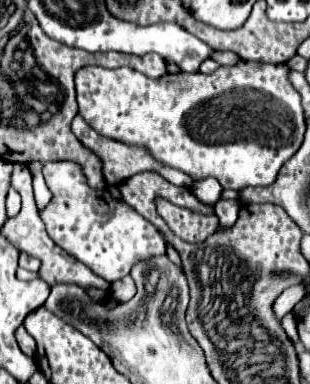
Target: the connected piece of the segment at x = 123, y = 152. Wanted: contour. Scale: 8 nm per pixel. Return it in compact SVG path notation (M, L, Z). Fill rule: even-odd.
M76 118L76 120L72 122L72 132L74 132L74 136L76 136L94 156L100 158L100 162L102 162L102 172L114 176L112 184L120 184L120 182L132 178L134 174L140 174L140 172L150 170L150 172L156 172L156 174L164 176L164 180L168 180L168 182L172 182L172 184L186 186L186 188L192 186L192 178L190 178L188 174L184 174L184 172L180 172L180 170L176 170L176 168L168 168L166 164L160 164L146 148L130 146L130 144L120 144L120 142L116 142L116 140L108 140L106 136L100 136L98 132L94 132L94 130L86 124L84 118Z

